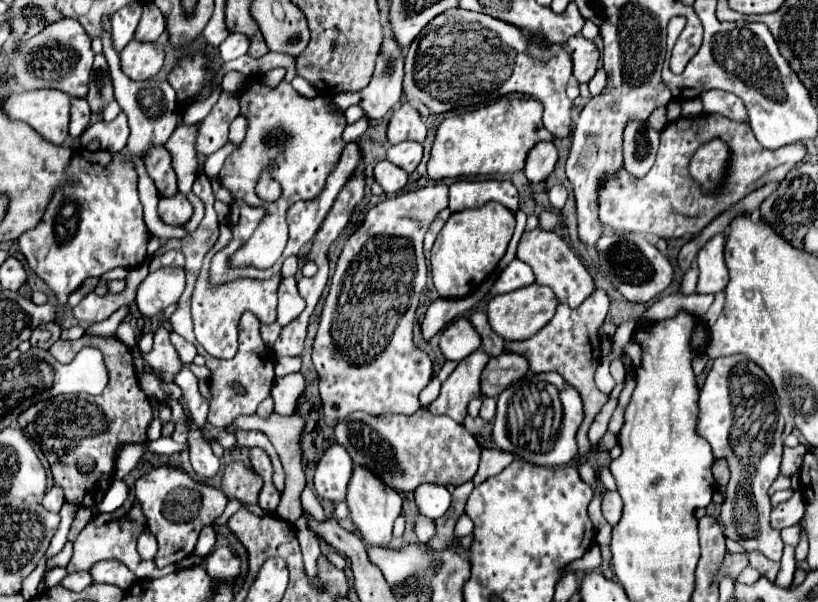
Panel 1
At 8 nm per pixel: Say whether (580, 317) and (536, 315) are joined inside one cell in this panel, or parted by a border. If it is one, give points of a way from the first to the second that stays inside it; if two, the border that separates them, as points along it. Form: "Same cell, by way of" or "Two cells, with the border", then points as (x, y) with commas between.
Two cells, with the border (506, 343), (528, 340), (535, 336), (535, 334), (538, 334), (541, 328), (544, 328), (553, 319), (557, 306), (560, 303)

